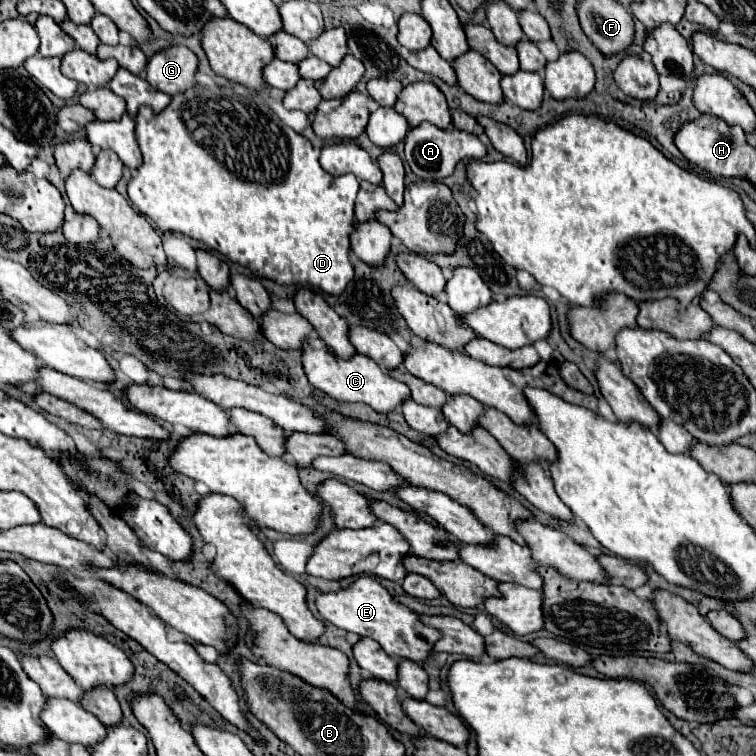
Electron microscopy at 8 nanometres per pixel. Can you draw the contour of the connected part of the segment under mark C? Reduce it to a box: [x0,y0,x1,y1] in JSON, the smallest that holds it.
[302,338,410,412]

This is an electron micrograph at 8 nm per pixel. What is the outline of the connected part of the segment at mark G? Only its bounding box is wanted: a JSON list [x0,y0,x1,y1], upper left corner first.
[146,46,198,96]

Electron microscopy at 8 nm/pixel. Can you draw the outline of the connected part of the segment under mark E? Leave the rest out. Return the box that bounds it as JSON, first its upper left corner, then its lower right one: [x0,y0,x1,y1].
[316,576,440,664]

